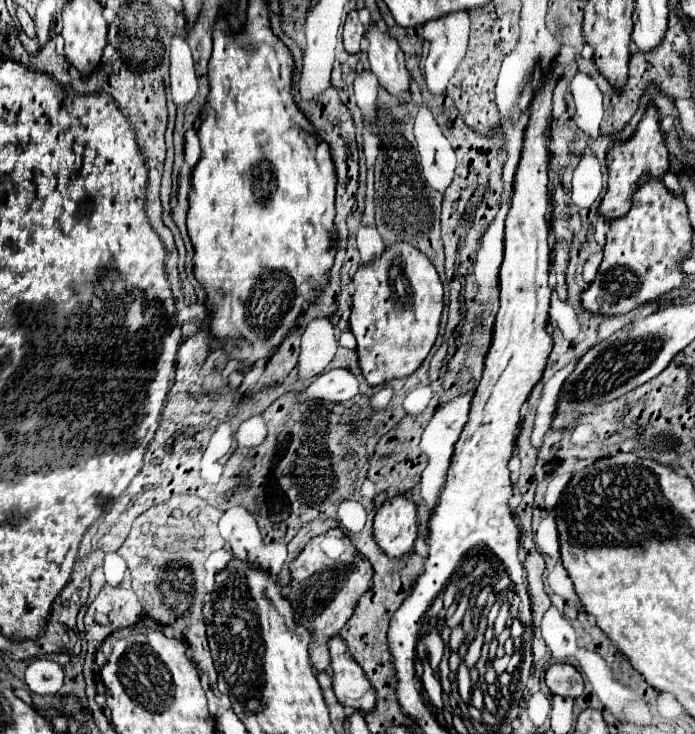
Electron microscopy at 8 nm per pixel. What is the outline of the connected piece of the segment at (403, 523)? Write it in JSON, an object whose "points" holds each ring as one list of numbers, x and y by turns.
{"points":[[405,493,389,497,375,513,373,523,375,541,389,553,389,557,401,557,409,553,417,539,417,505]]}

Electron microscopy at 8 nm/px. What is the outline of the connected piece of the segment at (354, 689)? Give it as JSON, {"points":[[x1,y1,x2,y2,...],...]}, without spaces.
{"points":[[341,637,329,641,331,667,333,667,333,691,341,705,371,711,375,705,375,689,367,681,363,669,355,663,353,655,347,649,347,643]]}

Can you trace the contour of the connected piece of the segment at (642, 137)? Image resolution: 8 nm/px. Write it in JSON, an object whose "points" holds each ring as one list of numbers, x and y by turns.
{"points":[[655,103,647,105,645,115,639,121,635,133,627,141,619,141,609,149,607,169,609,169,607,193,599,205,599,215,603,215,605,219,615,219,629,211,631,195,635,193,637,185,641,185,641,181,649,177,661,177,669,169,669,151,665,145,665,135,659,123,659,109]]}

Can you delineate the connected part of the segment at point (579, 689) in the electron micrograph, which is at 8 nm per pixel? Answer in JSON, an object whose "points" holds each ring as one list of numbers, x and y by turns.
{"points":[[553,663,547,669,547,687,553,695,577,699,583,693,583,677,577,667,567,663]]}

